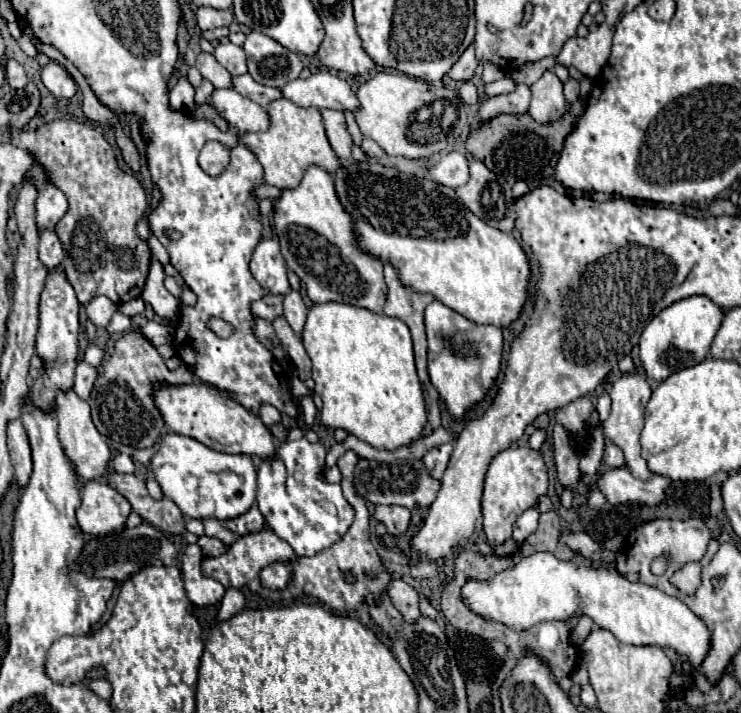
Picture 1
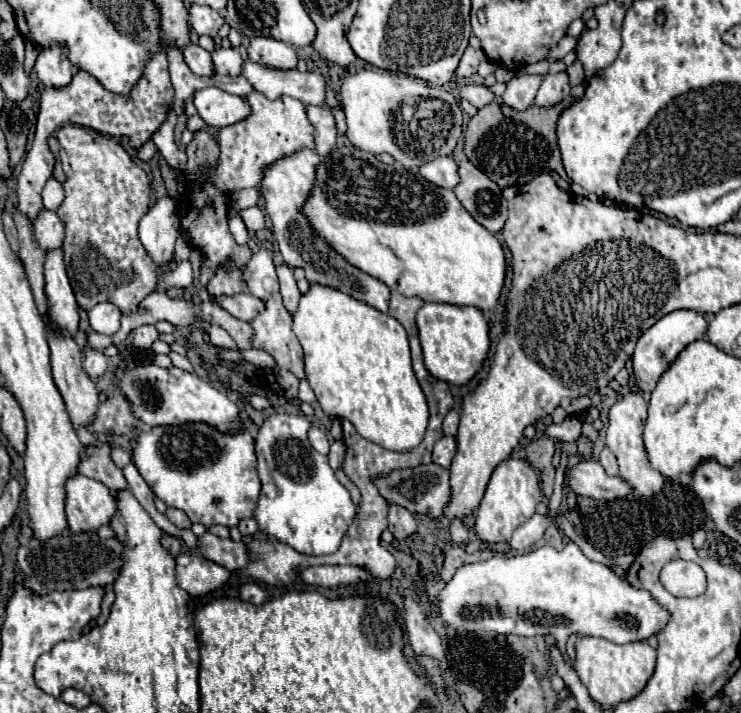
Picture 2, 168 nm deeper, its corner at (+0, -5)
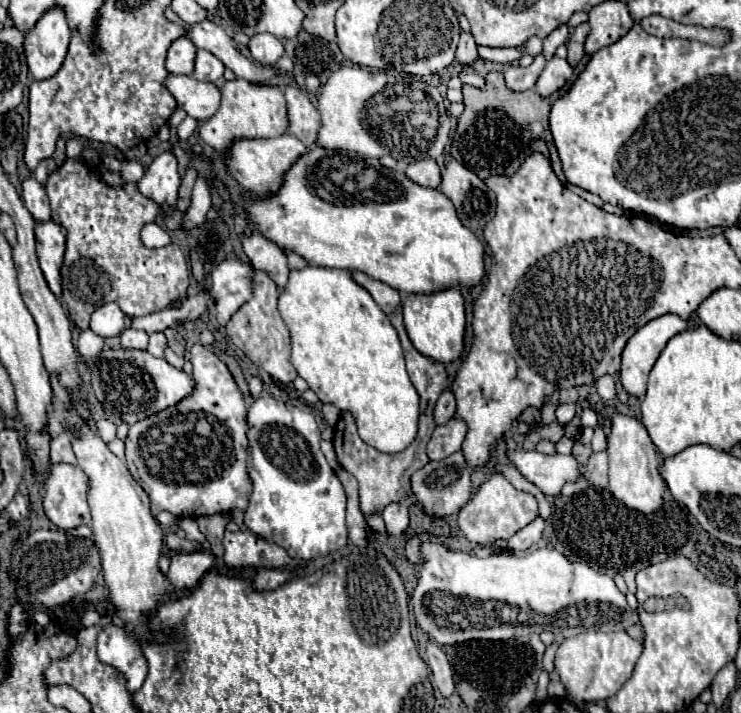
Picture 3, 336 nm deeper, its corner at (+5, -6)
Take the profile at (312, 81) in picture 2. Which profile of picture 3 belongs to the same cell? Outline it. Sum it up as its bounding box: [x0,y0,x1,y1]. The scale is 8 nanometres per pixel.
[185,21,293,85]

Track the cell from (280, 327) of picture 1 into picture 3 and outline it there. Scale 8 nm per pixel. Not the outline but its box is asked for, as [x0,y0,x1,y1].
[225,269,297,385]

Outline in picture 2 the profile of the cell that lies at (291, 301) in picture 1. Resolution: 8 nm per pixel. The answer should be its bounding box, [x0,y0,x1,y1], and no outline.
[278,264,300,314]

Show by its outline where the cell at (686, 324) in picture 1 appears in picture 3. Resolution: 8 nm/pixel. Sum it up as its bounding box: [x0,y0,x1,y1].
[619,315,691,397]

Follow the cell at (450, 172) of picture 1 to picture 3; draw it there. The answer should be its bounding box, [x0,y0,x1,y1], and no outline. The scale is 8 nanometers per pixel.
[405,157,441,189]

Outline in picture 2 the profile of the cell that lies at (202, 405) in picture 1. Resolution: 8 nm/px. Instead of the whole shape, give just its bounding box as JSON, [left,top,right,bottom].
[116,364,252,434]

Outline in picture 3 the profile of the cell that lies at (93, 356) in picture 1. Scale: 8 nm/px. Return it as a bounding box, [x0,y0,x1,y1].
[121,329,149,349]

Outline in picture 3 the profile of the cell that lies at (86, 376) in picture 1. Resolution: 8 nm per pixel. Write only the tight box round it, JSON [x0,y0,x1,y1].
[77,329,105,359]

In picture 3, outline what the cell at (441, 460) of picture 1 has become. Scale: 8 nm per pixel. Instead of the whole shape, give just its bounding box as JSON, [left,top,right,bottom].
[427,417,467,461]

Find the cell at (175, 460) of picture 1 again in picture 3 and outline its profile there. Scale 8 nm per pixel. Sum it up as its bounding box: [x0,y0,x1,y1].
[125,343,253,517]

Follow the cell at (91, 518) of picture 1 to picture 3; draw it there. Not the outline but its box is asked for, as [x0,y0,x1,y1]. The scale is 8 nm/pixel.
[43,463,91,531]

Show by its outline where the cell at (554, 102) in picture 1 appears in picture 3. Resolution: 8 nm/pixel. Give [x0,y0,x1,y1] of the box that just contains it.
[535,57,573,97]

